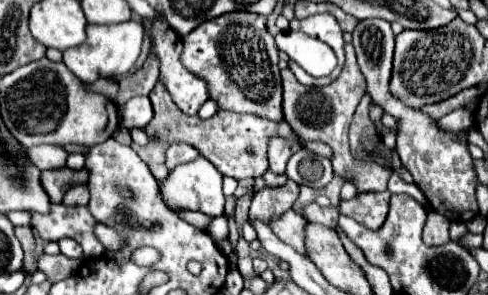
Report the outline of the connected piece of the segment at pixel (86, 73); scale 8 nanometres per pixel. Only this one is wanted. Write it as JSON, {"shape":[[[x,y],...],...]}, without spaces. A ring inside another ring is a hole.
{"shape":[[[125,21],[117,25],[89,25],[83,45],[63,51],[63,63],[85,83],[93,83],[99,77],[117,77],[133,69],[143,43],[143,25],[139,21]]]}

